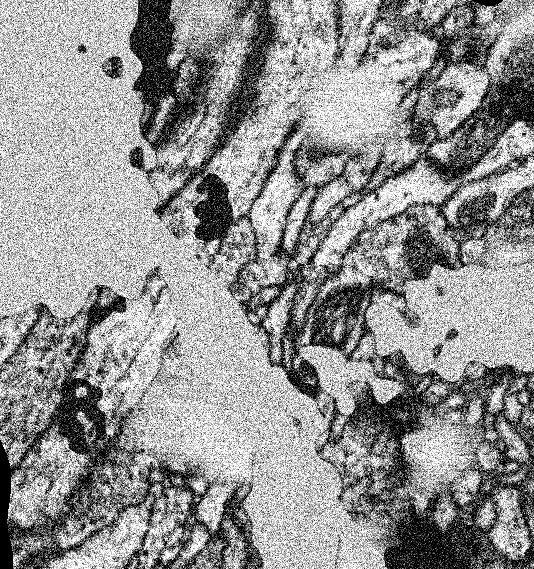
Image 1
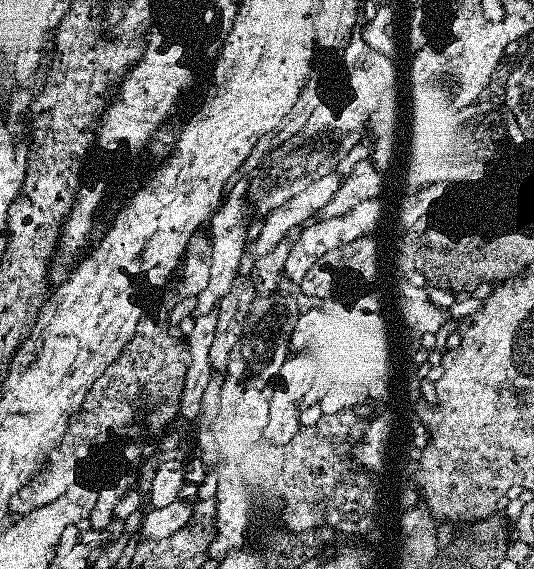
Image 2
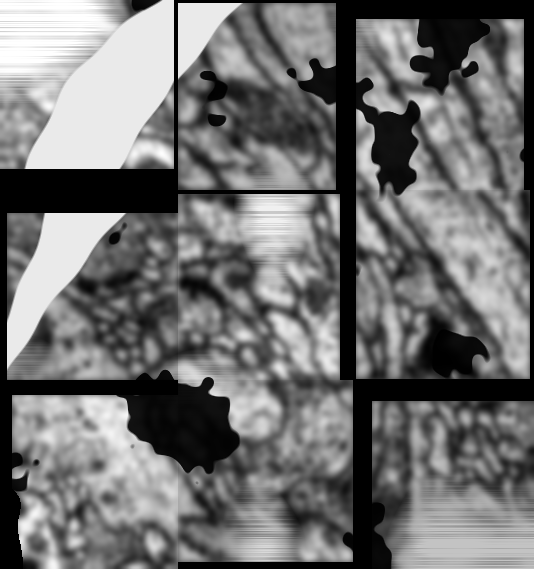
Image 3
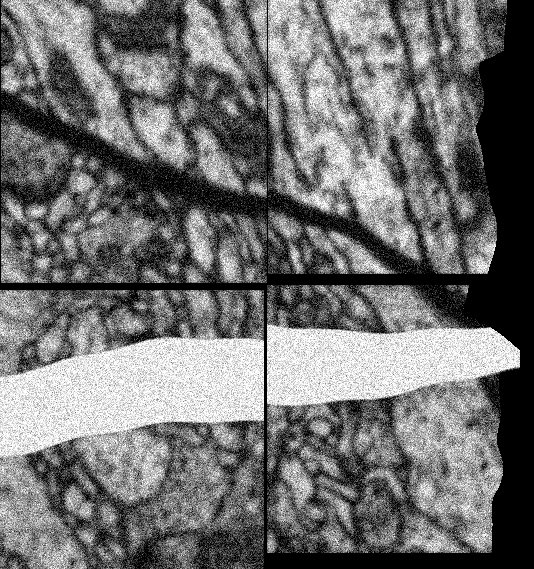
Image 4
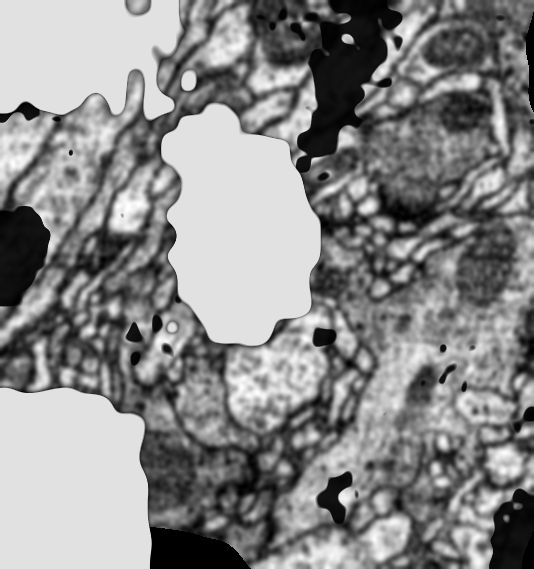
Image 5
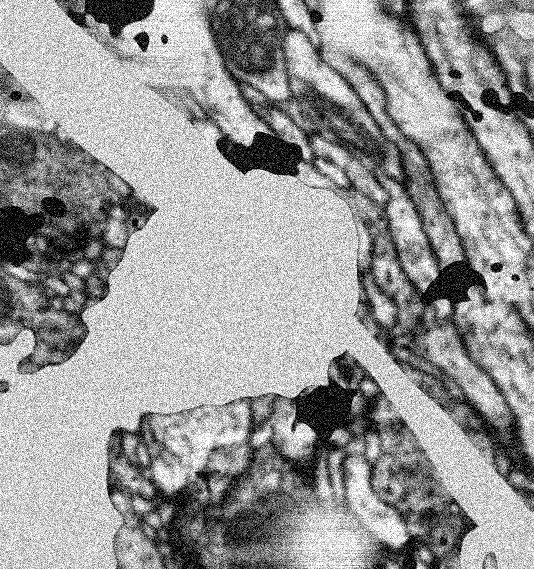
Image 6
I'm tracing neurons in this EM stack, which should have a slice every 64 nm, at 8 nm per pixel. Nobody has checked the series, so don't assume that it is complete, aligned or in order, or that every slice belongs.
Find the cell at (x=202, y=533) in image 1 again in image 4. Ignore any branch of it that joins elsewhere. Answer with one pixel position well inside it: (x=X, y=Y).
(x=339, y=543)

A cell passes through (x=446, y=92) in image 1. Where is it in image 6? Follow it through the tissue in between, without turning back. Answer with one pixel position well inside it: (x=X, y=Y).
(x=247, y=29)

